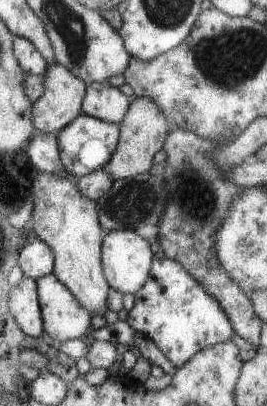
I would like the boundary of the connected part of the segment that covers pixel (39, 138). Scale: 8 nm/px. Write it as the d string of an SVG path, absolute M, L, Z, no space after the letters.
M39 130L35 131L27 149L31 165L38 171L45 171L45 173L53 173L53 175L63 173L65 167L57 134L39 132Z

